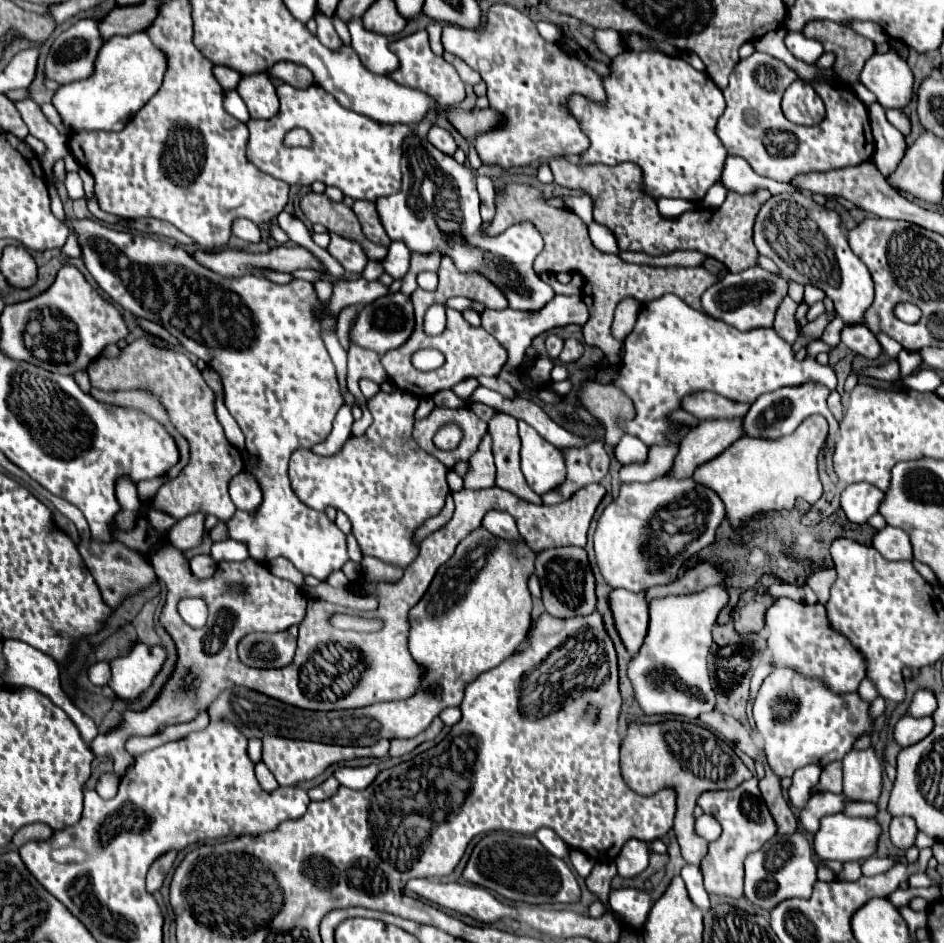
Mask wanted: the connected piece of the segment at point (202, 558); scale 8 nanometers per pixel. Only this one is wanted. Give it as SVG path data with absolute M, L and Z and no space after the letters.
M196 555L196 557L190 561L190 571L192 571L194 577L206 579L206 577L212 577L212 575L214 575L216 563L212 561L210 555Z

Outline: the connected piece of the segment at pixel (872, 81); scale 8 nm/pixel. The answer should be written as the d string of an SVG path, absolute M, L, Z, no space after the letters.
M894 51L874 53L864 65L860 81L878 97L884 109L904 109L912 97L914 75L908 63Z

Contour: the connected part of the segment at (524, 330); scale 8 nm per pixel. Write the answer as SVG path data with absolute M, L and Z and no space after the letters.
M556 295L548 305L544 305L540 311L514 311L514 309L502 309L502 311L496 311L496 309L486 309L482 313L482 327L496 337L498 343L502 343L502 347L508 351L508 361L506 365L512 367L512 369L518 369L518 365L522 365L524 361L524 351L526 347L530 347L532 339L544 331L550 331L550 329L556 329L556 327L564 327L564 325L570 325L570 323L576 323L576 325L584 325L586 321L590 319L588 315L588 309L582 301L580 295Z

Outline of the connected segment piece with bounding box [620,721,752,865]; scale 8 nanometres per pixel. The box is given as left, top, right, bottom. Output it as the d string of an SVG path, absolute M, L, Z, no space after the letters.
M662 721L662 723L630 723L626 737L622 739L622 777L626 783L642 795L656 793L668 785L678 791L678 817L674 821L674 833L680 843L681 855L689 864L699 865L708 851L708 841L698 837L694 831L694 807L704 791L734 789L742 781L750 779L752 773L734 753L734 749L716 739L716 735L700 725L684 721Z

